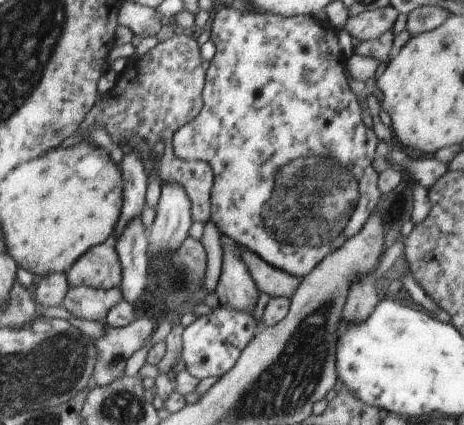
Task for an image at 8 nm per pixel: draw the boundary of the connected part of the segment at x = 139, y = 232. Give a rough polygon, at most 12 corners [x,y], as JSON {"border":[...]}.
{"border":[[141,215],[114,237],[123,300],[148,285],[148,230]]}

